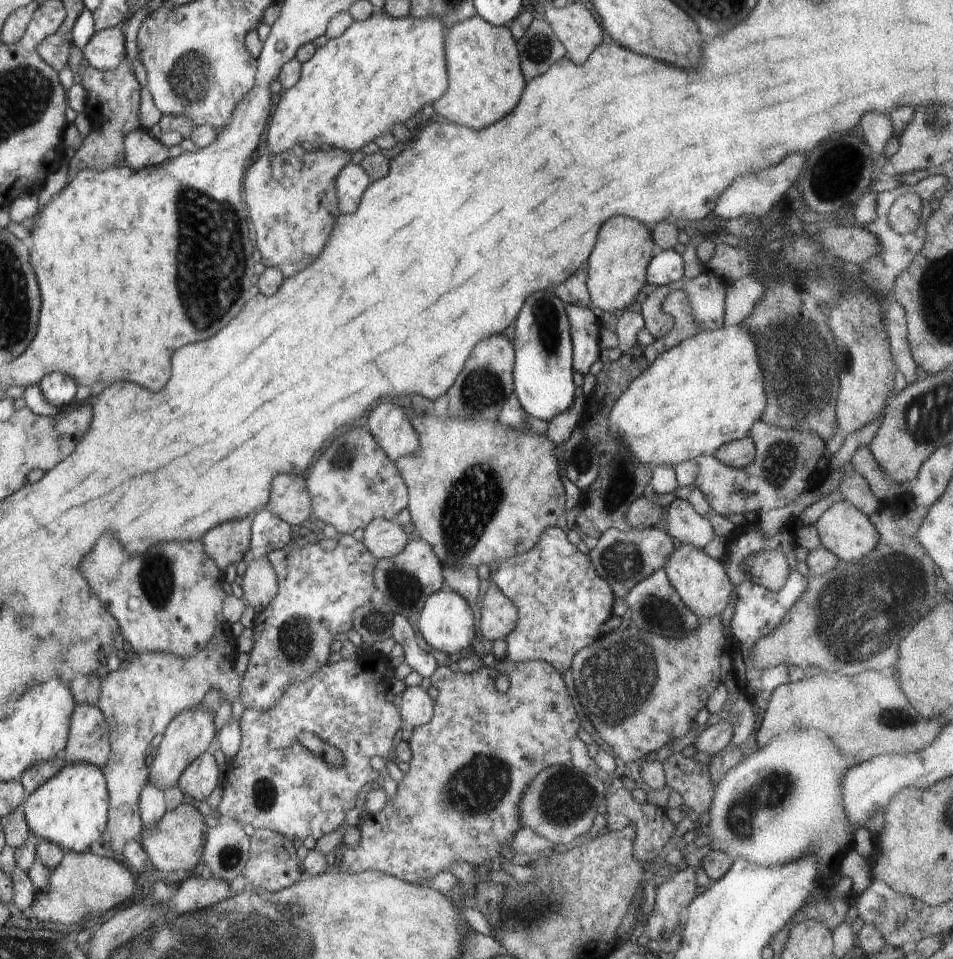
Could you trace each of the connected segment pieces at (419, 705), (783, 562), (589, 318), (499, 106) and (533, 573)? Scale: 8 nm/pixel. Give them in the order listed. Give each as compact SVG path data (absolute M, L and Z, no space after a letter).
M407 686L402 692L399 714L404 725L417 727L428 724L433 715L433 699L427 690L417 686Z
M768 550L750 556L744 562L742 570L748 570L754 584L773 591L782 588L790 576L788 558L778 550Z
M565 304L570 324L570 336L574 354L574 370L585 375L600 360L600 328L602 324L589 308L580 304Z
M478 15L472 16L445 31L444 52L448 88L433 104L440 116L480 130L500 120L518 104L524 90L524 78L517 44L509 27L494 26Z
M559 527L546 528L530 552L500 562L490 581L518 610L516 628L505 638L507 662L544 661L566 676L576 653L598 640L602 626L613 617L616 596L611 586Z

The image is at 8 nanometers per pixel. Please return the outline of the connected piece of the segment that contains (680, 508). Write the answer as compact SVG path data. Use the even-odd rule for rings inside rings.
M675 499L666 507L667 533L673 540L682 544L692 544L704 550L715 535L712 525L701 514L698 514L688 500Z

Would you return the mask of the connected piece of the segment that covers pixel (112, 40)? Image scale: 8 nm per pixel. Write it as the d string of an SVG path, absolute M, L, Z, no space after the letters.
M119 28L98 30L82 50L84 59L96 70L112 72L125 62L126 42Z

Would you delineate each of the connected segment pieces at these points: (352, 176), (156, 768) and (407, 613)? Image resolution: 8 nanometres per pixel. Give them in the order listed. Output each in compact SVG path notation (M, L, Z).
M359 163L347 164L336 179L336 194L340 213L356 212L362 195L370 186L369 176L362 170Z
M198 704L196 708L188 708L182 710L163 732L164 738L158 746L158 752L152 762L148 765L150 768L151 783L154 788L158 788L160 792L168 790L168 788L176 789L178 780L182 773L198 756L202 756L206 751L212 750L216 741L214 732L214 717L210 714L210 710L206 710L206 706Z
M417 538L406 543L406 548L398 556L381 558L373 567L375 588L384 594L392 612L404 616L406 620L416 620L424 608L430 594L442 589L443 568L432 548Z

